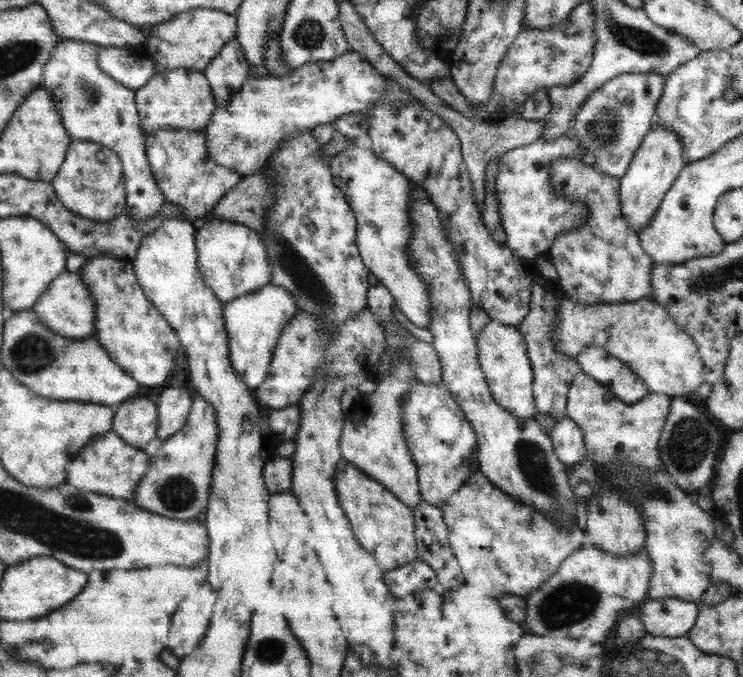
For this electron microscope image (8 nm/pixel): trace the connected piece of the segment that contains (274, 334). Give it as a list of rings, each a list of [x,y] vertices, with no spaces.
[[[268,284],[255,293],[223,303],[225,329],[228,333],[228,358],[238,378],[251,390],[258,388],[270,370],[270,362],[282,329],[297,313],[297,302],[288,292]]]

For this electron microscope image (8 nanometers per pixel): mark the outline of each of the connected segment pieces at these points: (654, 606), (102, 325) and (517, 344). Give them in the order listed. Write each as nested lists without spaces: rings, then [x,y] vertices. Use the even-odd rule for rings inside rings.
[[[672,597],[666,600],[647,599],[635,611],[648,634],[662,637],[684,637],[694,626],[698,607],[693,601]]]
[[[96,256],[89,258],[79,272],[95,302],[94,336],[104,346],[106,354],[110,354],[112,362],[122,366],[122,370],[142,386],[164,384],[170,378],[181,342],[176,331],[140,289],[131,262]]]
[[[490,320],[478,335],[477,347],[478,361],[495,402],[515,417],[533,417],[537,413],[533,397],[533,368],[518,327]]]

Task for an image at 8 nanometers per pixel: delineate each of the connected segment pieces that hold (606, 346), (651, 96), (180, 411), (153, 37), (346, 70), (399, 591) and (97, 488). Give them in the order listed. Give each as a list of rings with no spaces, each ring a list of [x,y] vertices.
[[[558,290],[559,322],[553,341],[560,354],[575,360],[586,347],[601,348],[618,358],[645,380],[648,390],[671,397],[687,397],[705,382],[703,366],[692,337],[684,332],[668,311],[652,299],[616,304],[580,304]]]
[[[617,74],[608,82],[604,83],[598,90],[595,90],[584,101],[580,110],[575,114],[572,133],[576,135],[577,141],[581,142],[583,150],[582,160],[592,165],[597,171],[613,176],[620,180],[636,152],[636,149],[643,142],[644,137],[649,133],[650,127],[654,124],[655,112],[659,98],[662,96],[665,87],[665,77],[661,74]]]
[[[184,386],[162,390],[160,400],[156,400],[159,420],[157,437],[160,440],[165,441],[184,426],[190,412],[192,397]]]
[[[190,9],[174,16],[170,21],[155,25],[146,25],[147,39],[142,47],[130,47],[133,53],[142,54],[155,62],[157,72],[174,69],[203,70],[214,58],[217,58],[222,47],[235,38],[237,21],[235,16],[228,16],[220,10]]]
[[[348,49],[346,53],[342,54],[338,58],[333,58],[331,61],[316,61],[313,63],[308,63],[304,66],[294,69],[290,75],[283,77],[259,77],[250,75],[248,79],[244,81],[240,90],[237,90],[228,101],[226,106],[218,106],[212,115],[211,121],[208,123],[205,132],[206,146],[207,151],[209,152],[210,158],[217,163],[220,163],[220,166],[228,167],[230,170],[235,170],[242,177],[257,173],[267,166],[267,162],[271,159],[271,156],[280,148],[280,145],[284,140],[288,140],[293,136],[296,136],[297,133],[300,133],[300,130],[306,130],[307,128],[313,128],[320,124],[328,124],[338,120],[341,116],[345,114],[350,114],[352,112],[356,113],[366,113],[367,110],[370,110],[375,104],[381,99],[381,94],[383,94],[385,89],[385,78],[369,63],[365,61],[365,58],[362,55],[359,55],[357,52],[354,52],[352,49]]]
[[[418,558],[410,564],[384,571],[383,579],[395,598],[404,598],[425,588],[439,590],[436,573]]]
[[[112,429],[90,441],[76,458],[66,466],[66,480],[69,485],[75,486],[84,492],[102,494],[114,499],[132,500],[134,490],[140,479],[146,474],[150,457],[143,449],[130,446]]]

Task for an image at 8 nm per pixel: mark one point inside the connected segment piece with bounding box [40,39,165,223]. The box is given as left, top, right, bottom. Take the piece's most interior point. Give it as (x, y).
(94, 107)

